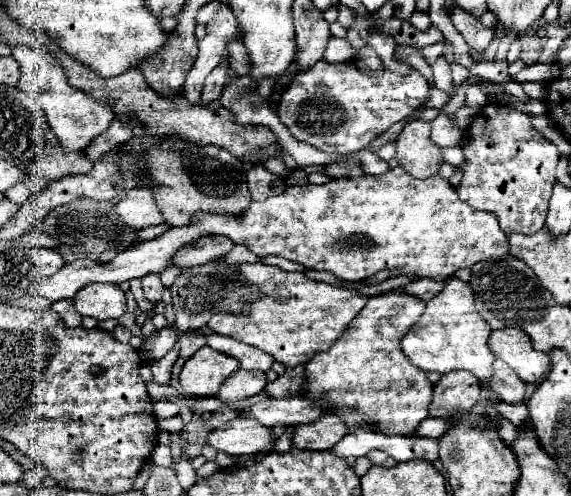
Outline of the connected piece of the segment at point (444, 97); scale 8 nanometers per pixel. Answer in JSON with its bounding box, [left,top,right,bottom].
[422,87,448,109]

